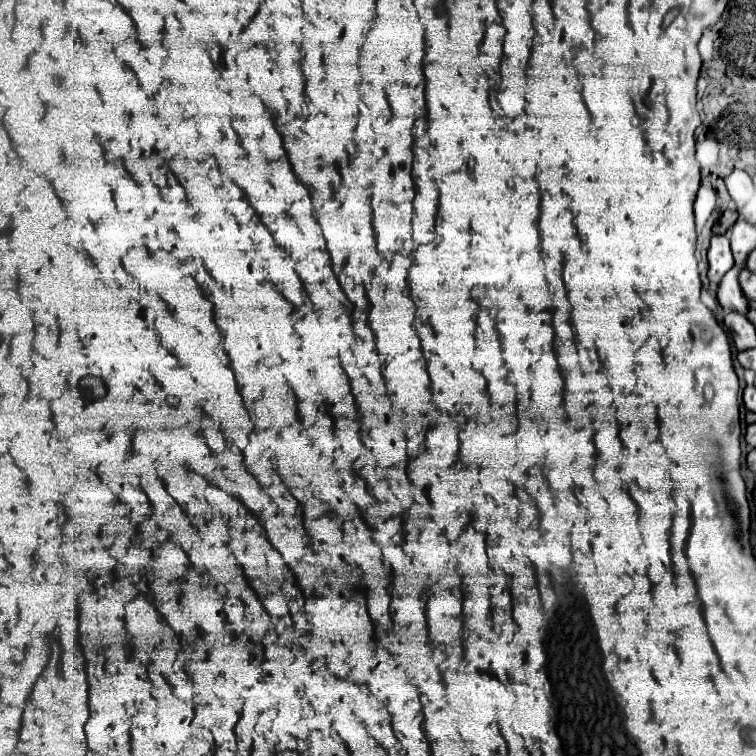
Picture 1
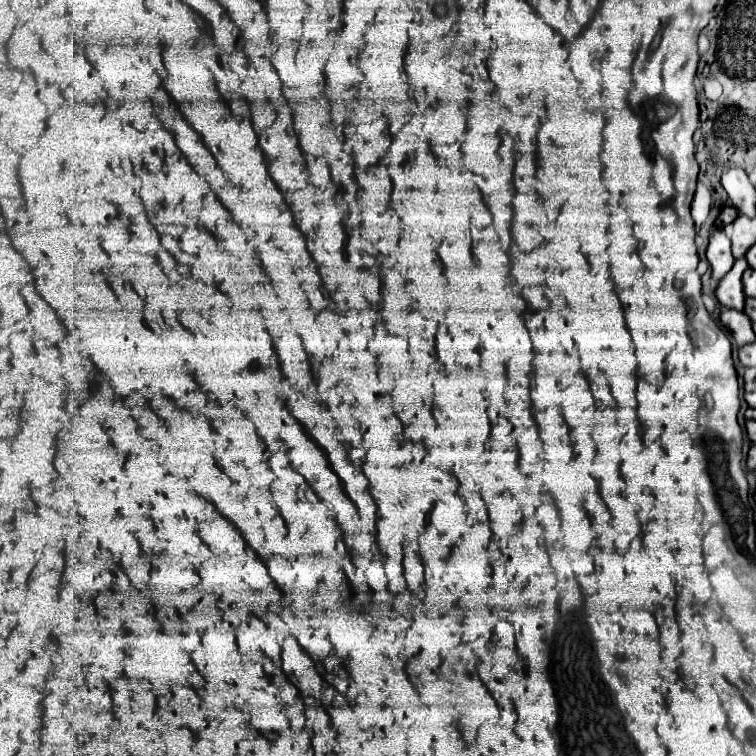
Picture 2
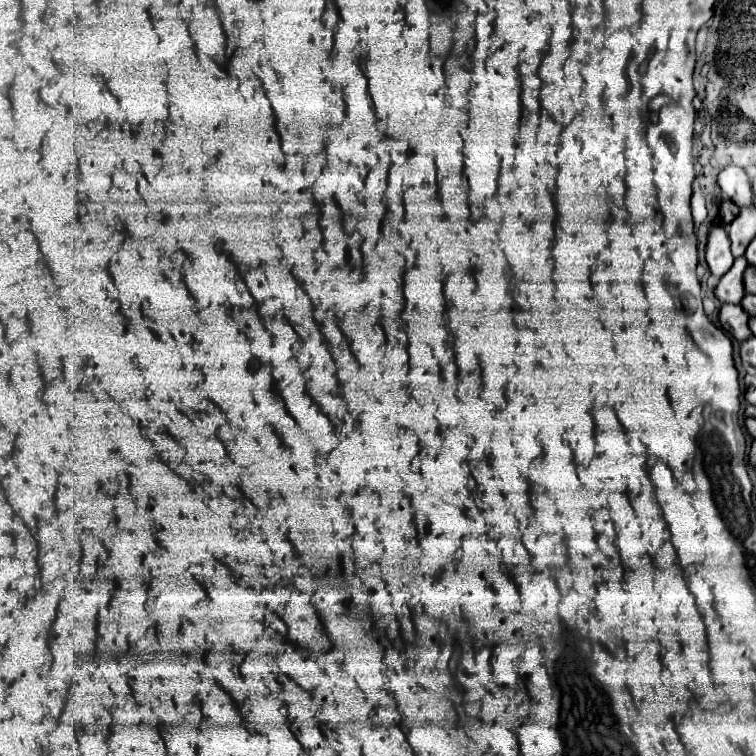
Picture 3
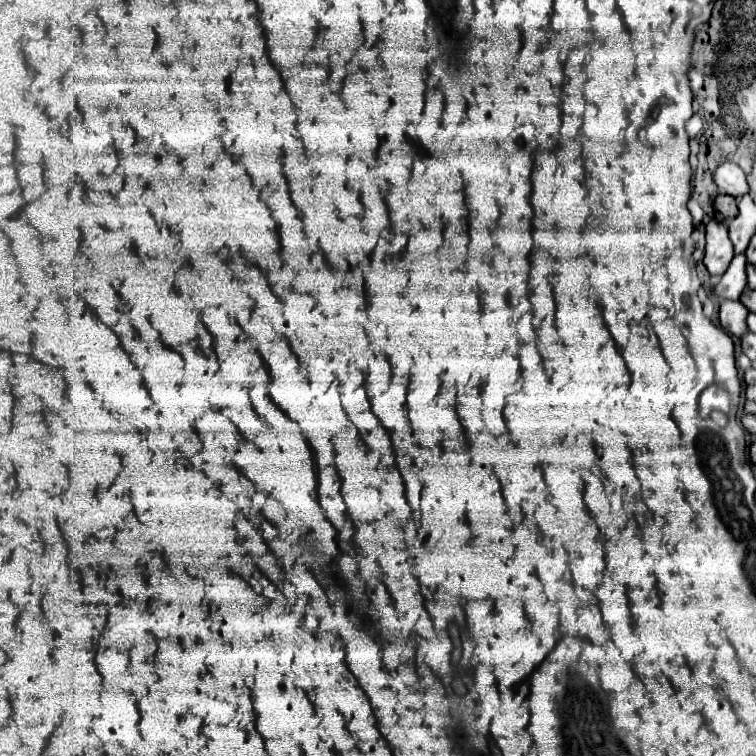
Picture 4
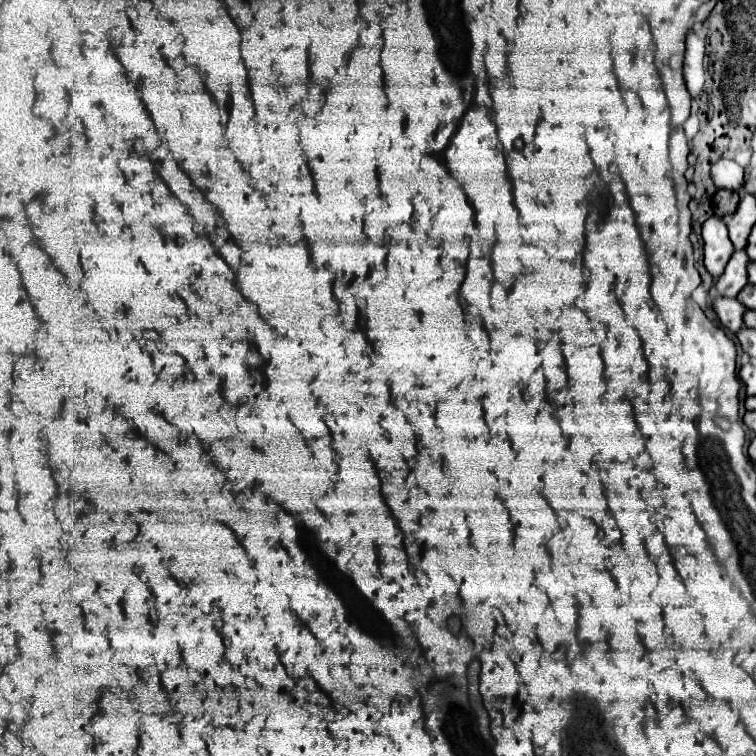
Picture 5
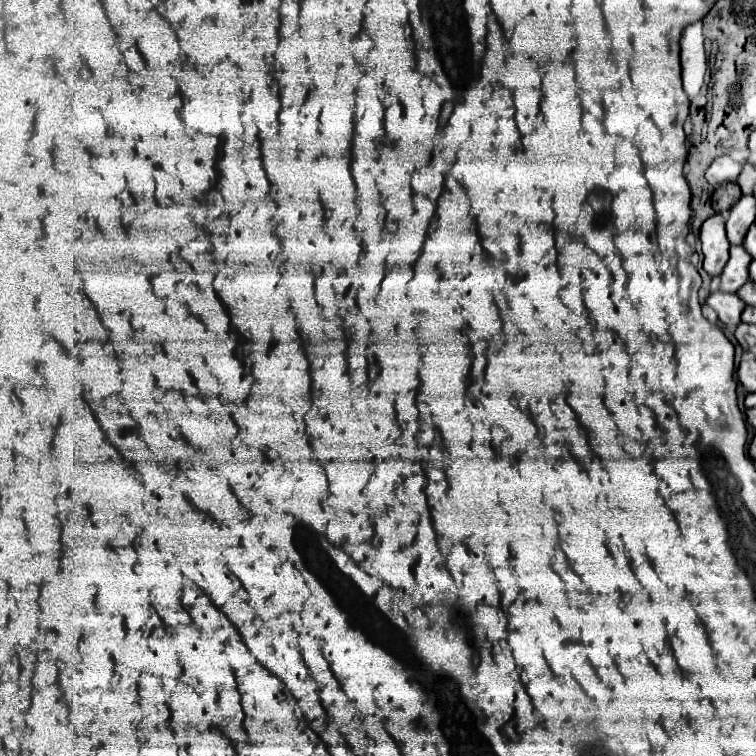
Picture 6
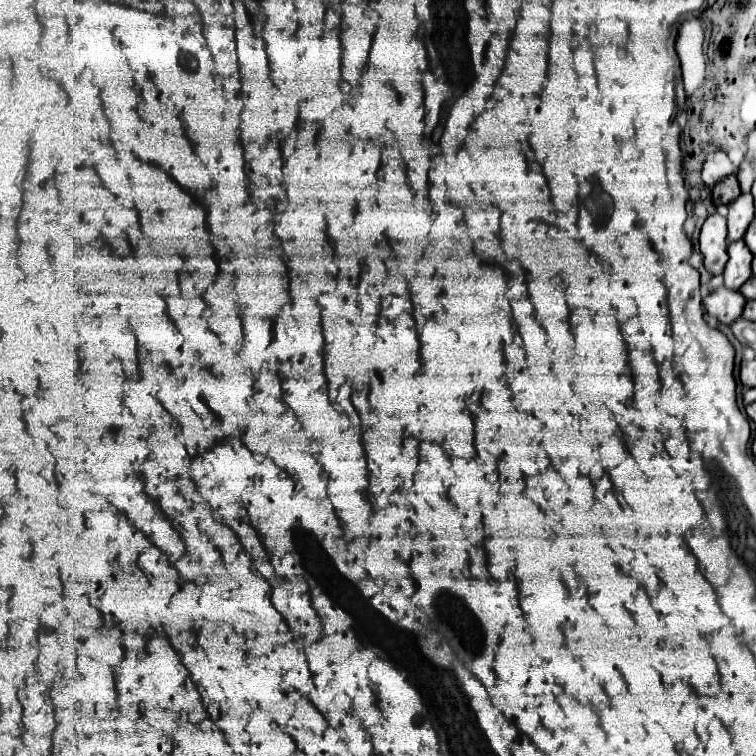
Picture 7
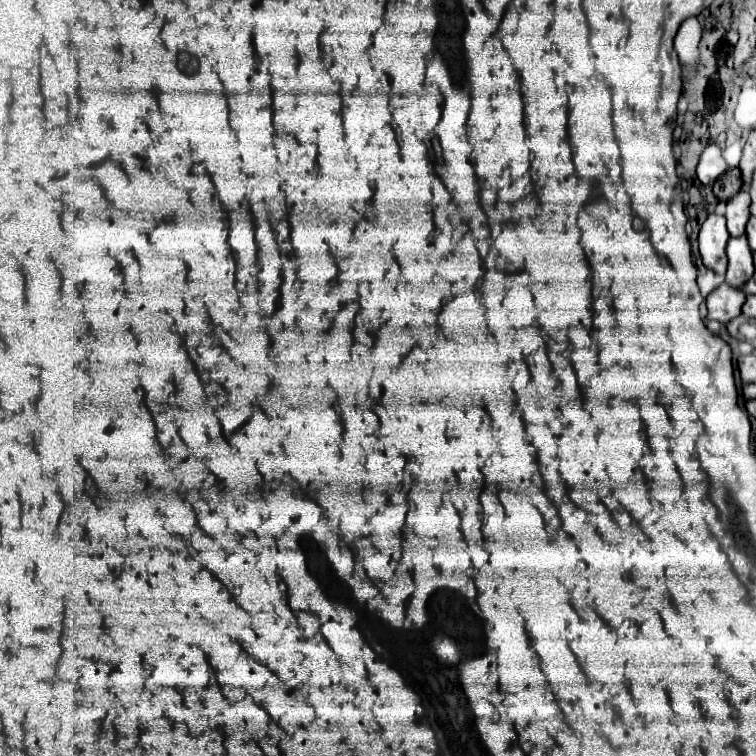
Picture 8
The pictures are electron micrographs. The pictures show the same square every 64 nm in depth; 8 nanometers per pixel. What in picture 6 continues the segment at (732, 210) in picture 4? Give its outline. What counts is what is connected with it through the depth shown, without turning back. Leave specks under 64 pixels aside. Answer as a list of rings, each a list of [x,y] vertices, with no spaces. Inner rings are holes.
[[[724,184],[722,188],[716,188],[712,194],[712,208],[714,212],[726,212],[732,208],[732,204],[736,204],[736,200],[740,200],[742,192],[738,184]]]

